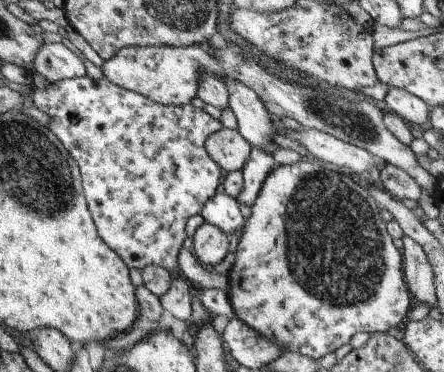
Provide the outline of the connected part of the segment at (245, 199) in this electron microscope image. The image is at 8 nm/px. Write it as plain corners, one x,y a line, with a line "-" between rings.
250,146
250,154
240,169
242,173
242,189
235,198
238,203
251,205
267,174
274,168
272,154
261,148

